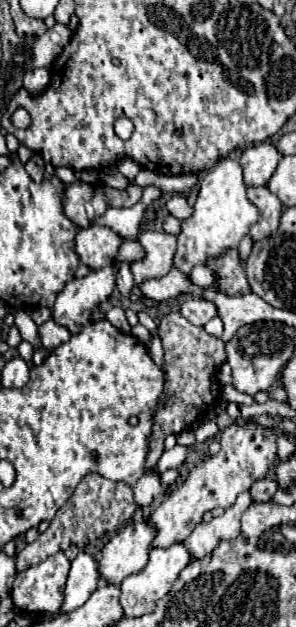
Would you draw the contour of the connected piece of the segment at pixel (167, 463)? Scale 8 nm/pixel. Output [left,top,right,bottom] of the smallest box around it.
[155,444,187,474]

